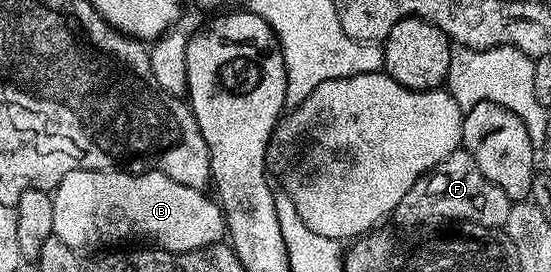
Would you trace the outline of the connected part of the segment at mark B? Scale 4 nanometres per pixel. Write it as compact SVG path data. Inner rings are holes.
M72 170L54 189L52 206L52 226L54 235L74 252L85 253L85 248L118 246L121 240L145 242L162 248L166 252L191 252L197 248L208 248L226 236L226 219L222 217L222 206L217 199L206 197L205 191L184 186L162 172L131 172L129 170Z

